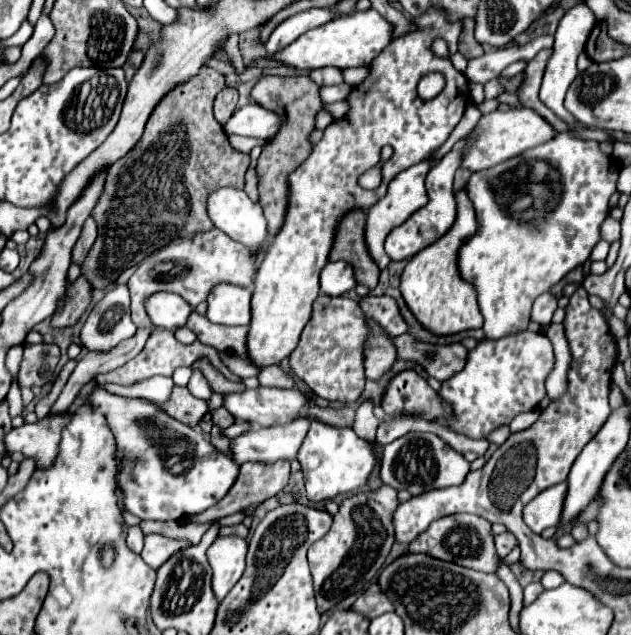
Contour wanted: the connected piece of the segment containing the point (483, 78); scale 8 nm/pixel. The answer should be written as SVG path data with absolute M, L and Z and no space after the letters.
M545 34L545 36L533 38L525 46L507 46L507 48L493 50L493 52L485 53L483 56L471 58L469 66L465 70L465 76L470 83L485 84L497 78L501 74L501 70L505 70L511 62L517 62L517 60L529 62L539 50L551 48L551 46L553 46L553 36Z

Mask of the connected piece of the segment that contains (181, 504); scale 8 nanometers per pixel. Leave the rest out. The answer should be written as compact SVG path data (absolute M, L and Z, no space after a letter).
M93 388L89 402L107 418L107 424L115 434L117 448L119 448L117 454L121 462L121 474L117 484L123 494L125 508L131 514L139 516L141 520L179 520L185 516L205 512L207 508L215 506L233 486L239 466L223 452L217 452L211 446L211 442L203 438L201 430L195 430L185 426L183 422L177 422L175 418L167 416L151 402L121 398L121 396L109 394L103 388Z

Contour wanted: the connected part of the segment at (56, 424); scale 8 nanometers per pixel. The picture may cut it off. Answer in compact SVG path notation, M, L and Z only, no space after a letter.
M71 414L47 416L35 424L23 424L21 428L11 428L3 438L5 450L31 456L37 460L37 466L49 466L57 456L61 430L69 422L69 418Z

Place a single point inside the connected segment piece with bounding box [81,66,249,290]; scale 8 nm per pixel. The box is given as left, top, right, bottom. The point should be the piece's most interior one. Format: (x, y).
(157, 193)

